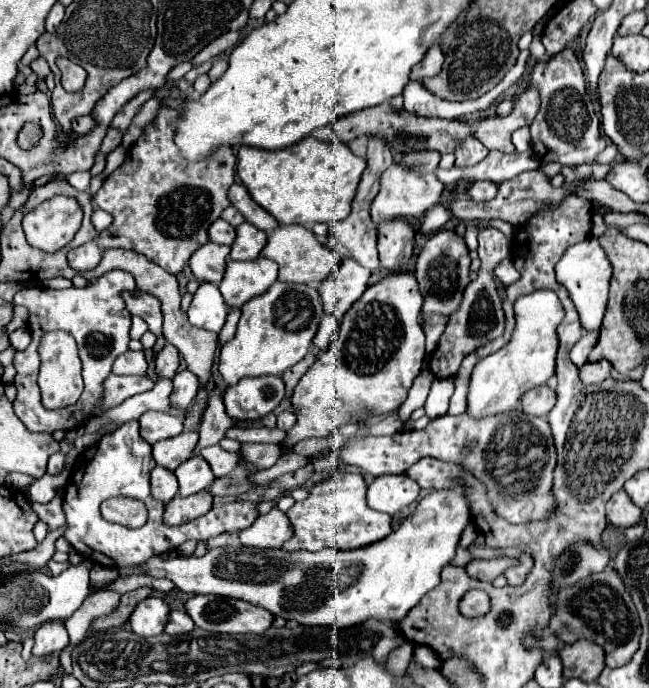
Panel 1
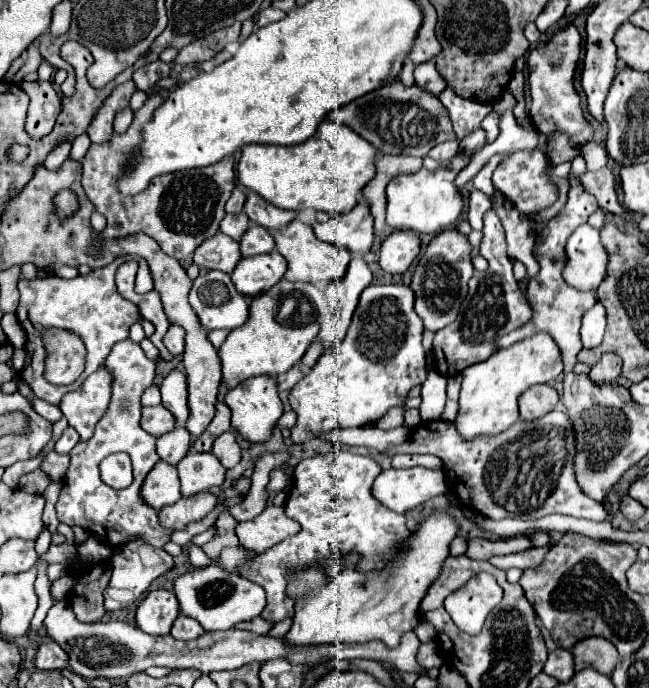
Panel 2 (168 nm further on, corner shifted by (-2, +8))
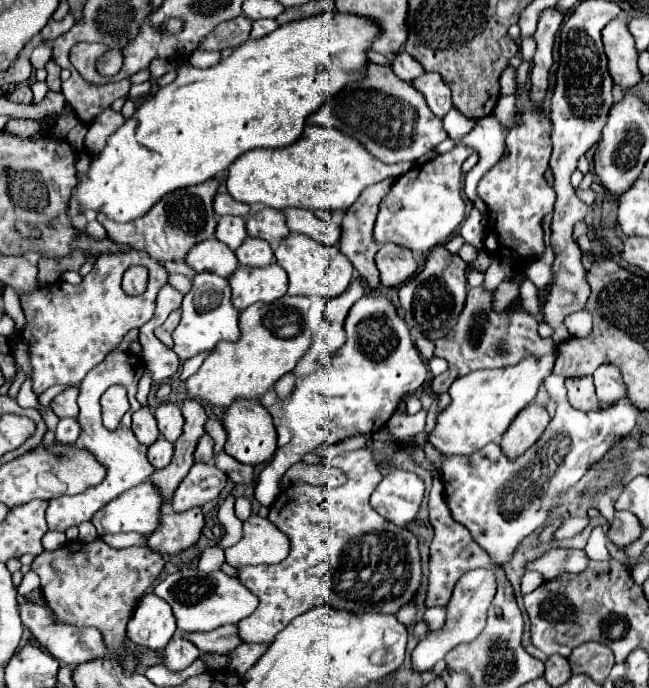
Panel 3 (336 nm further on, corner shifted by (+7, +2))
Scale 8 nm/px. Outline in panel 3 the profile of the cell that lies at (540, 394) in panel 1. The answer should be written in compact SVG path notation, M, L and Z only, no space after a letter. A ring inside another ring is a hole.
M531 403L527 409L523 409L523 413L519 413L519 417L511 423L511 429L507 429L507 433L501 439L501 449L509 459L519 457L523 451L527 451L543 433L543 429L549 423L549 413L545 409L545 405L539 403Z

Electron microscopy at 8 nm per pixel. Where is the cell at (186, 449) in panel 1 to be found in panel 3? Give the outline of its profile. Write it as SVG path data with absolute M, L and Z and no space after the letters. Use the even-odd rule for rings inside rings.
M159 437L151 447L149 447L149 461L155 469L163 469L171 463L173 459L173 443L169 443L165 437Z

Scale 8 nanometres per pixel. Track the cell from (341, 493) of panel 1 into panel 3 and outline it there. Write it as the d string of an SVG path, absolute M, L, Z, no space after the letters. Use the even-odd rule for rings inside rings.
M349 451L323 463L341 469L347 481L335 489L299 483L285 489L271 505L269 519L291 539L289 557L277 565L237 567L237 579L259 597L259 607L237 623L247 643L271 643L291 619L325 603L353 613L397 613L419 589L421 561L415 535L389 523L369 505L371 493L383 479L371 453Z

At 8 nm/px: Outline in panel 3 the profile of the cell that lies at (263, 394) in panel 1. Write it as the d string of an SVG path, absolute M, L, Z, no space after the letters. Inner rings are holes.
M235 401L235 405L227 407L221 423L227 431L225 453L231 455L233 459L237 459L239 463L259 465L275 453L277 433L275 433L275 427L273 427L273 419L271 419L269 411L259 401Z

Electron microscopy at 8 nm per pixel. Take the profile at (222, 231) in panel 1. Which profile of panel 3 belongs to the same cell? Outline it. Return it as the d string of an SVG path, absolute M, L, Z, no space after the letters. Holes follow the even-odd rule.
M227 215L227 217L221 217L219 223L217 223L217 229L215 229L215 237L229 245L229 249L237 249L245 237L247 237L247 229L245 229L245 219L241 217L233 217L233 215Z

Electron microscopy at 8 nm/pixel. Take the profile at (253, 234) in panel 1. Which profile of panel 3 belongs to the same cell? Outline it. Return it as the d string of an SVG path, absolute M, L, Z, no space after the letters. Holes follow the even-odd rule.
M247 237L243 241L243 245L235 251L235 255L237 255L241 265L247 265L247 267L265 267L273 259L273 249L271 249L271 245L265 239Z

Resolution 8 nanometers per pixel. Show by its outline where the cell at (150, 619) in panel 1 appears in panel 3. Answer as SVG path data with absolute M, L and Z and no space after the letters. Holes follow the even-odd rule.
M153 593L143 595L135 613L127 623L129 639L145 649L163 651L173 633L175 633L175 617L167 601L155 597Z

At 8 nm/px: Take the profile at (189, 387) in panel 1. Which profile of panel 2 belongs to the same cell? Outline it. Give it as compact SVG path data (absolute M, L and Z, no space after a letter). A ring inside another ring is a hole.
M178 369L170 371L170 375L162 381L160 391L162 391L162 405L174 415L178 425L184 425L190 415L188 393L186 393L188 387L184 383L184 373Z

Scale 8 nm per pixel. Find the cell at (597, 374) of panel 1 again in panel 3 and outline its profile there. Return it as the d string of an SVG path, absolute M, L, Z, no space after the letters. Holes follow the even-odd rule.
M603 363L599 365L599 369L593 373L593 381L595 381L595 389L597 389L597 399L601 403L615 403L621 397L625 397L625 387L623 387L623 379L619 375L619 369L615 369L615 365L611 363Z

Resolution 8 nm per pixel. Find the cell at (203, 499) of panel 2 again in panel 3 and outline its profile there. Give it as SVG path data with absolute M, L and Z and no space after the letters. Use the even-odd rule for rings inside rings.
M187 509L183 513L165 513L159 527L149 535L149 547L165 555L177 555L191 547L205 525L201 509Z

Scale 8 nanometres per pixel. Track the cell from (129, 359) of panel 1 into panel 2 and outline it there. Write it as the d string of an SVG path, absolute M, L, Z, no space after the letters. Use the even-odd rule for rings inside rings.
M124 339L112 347L110 355L104 361L104 367L114 379L110 405L96 423L94 435L88 441L80 441L70 453L72 461L64 477L60 497L56 501L56 515L60 523L66 523L70 527L80 525L92 535L96 535L102 543L108 543L112 547L126 543L132 535L142 535L142 539L152 543L154 547L164 547L170 541L170 531L160 527L156 511L152 507L146 507L140 499L140 487L144 483L144 477L160 461L154 451L156 437L152 437L140 427L140 397L154 381L154 363L144 355L138 343ZM118 451L128 453L134 467L134 481L126 489L112 489L100 479L100 461L106 457L106 453Z

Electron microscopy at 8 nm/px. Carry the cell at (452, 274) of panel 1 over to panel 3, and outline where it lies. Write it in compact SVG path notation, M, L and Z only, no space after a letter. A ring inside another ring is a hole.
M445 245L435 247L423 265L423 271L417 277L409 279L399 289L399 301L405 313L405 321L411 329L423 333L423 337L435 341L445 337L457 323L457 317L463 309L467 295L467 279L465 279L465 261L459 255L453 255L445 249Z

